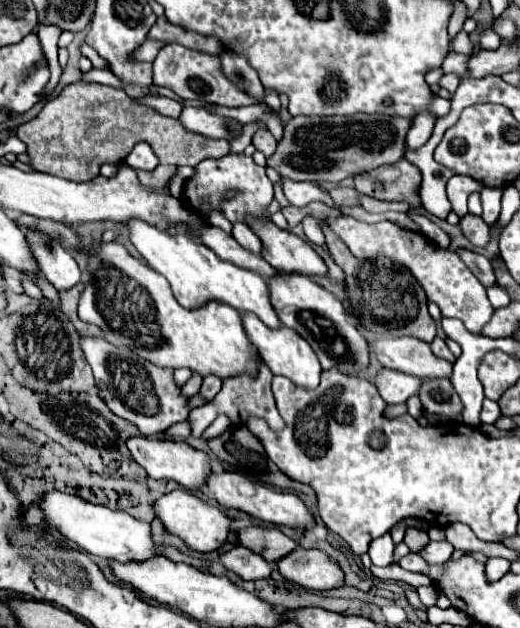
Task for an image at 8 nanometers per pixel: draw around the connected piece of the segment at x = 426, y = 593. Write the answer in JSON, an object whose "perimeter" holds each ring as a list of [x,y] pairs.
{"perimeter":[[[433,585],[419,587],[417,589],[417,593],[422,604],[427,608],[436,604],[438,598],[438,591]]]}

